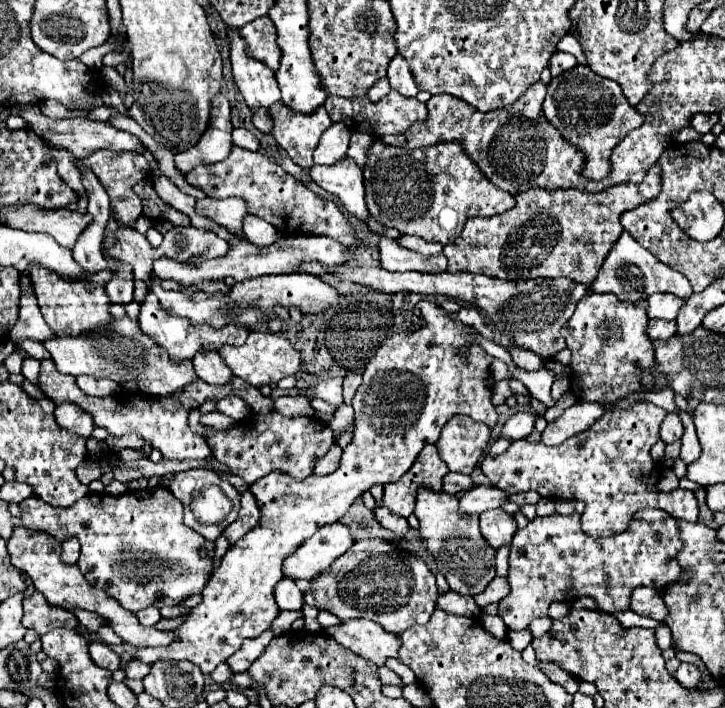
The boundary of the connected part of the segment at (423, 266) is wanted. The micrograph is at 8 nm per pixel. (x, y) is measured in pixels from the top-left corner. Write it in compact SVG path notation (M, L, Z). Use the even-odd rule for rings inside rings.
M382 237L378 241L378 253L380 253L380 267L384 267L388 271L420 271L420 273L446 271L444 255L424 257L422 253L416 253L412 249L398 245L396 239Z

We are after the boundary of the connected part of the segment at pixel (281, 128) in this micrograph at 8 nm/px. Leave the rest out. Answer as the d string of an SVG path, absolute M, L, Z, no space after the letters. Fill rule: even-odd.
M276 103L276 111L272 111L274 119L274 139L286 149L290 159L308 169L312 167L312 153L322 137L322 133L332 125L326 109L320 107L316 115L292 115L284 103Z

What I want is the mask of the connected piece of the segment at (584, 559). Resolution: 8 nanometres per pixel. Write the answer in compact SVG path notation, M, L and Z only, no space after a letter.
M640 509L634 513L630 525L626 531L592 539L586 535L580 527L580 515L558 515L552 513L548 517L536 517L532 519L524 529L518 529L510 543L510 569L508 569L508 583L510 593L498 603L500 605L500 617L506 623L508 629L526 629L534 617L546 617L548 607L554 601L572 603L578 597L592 597L600 611L606 613L622 613L630 609L630 595L636 587L654 587L664 589L670 585L670 581L676 581L680 575L680 565L676 561L676 553L680 551L680 537L676 519L660 509Z

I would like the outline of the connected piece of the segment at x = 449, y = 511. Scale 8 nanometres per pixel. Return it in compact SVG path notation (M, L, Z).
M430 489L418 491L420 533L428 551L434 555L438 571L446 577L448 585L462 595L476 595L494 579L494 551L484 543L478 531L478 515L460 515L458 499L448 493L434 493Z

